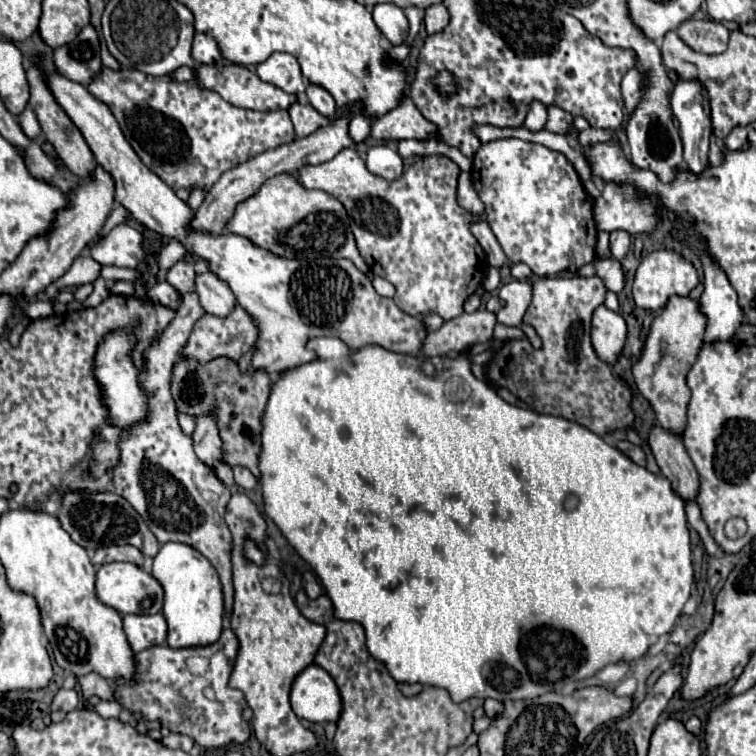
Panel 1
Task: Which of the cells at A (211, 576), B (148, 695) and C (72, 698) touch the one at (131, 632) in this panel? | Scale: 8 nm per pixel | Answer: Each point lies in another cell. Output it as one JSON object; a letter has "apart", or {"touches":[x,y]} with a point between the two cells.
{"A":{"touches":[166,626]},"B":{"touches":[149,647]},"C":"apart"}

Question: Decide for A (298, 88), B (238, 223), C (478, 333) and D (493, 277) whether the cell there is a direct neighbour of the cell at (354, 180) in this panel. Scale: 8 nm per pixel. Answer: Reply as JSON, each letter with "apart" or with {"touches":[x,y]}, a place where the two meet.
{"A":"apart","B":{"touches":[347,214]},"C":{"touches":[454,318]},"D":{"touches":[484,274]}}

